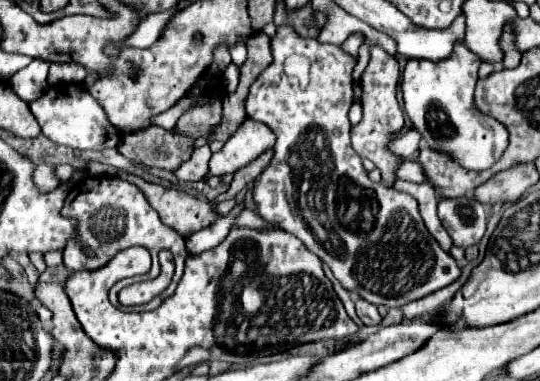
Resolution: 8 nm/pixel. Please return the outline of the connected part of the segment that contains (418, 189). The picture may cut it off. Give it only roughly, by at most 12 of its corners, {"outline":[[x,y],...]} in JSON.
{"outline":[[394,181],[416,197],[420,215],[440,247],[450,251],[452,237],[438,219],[438,197],[428,183]]}

